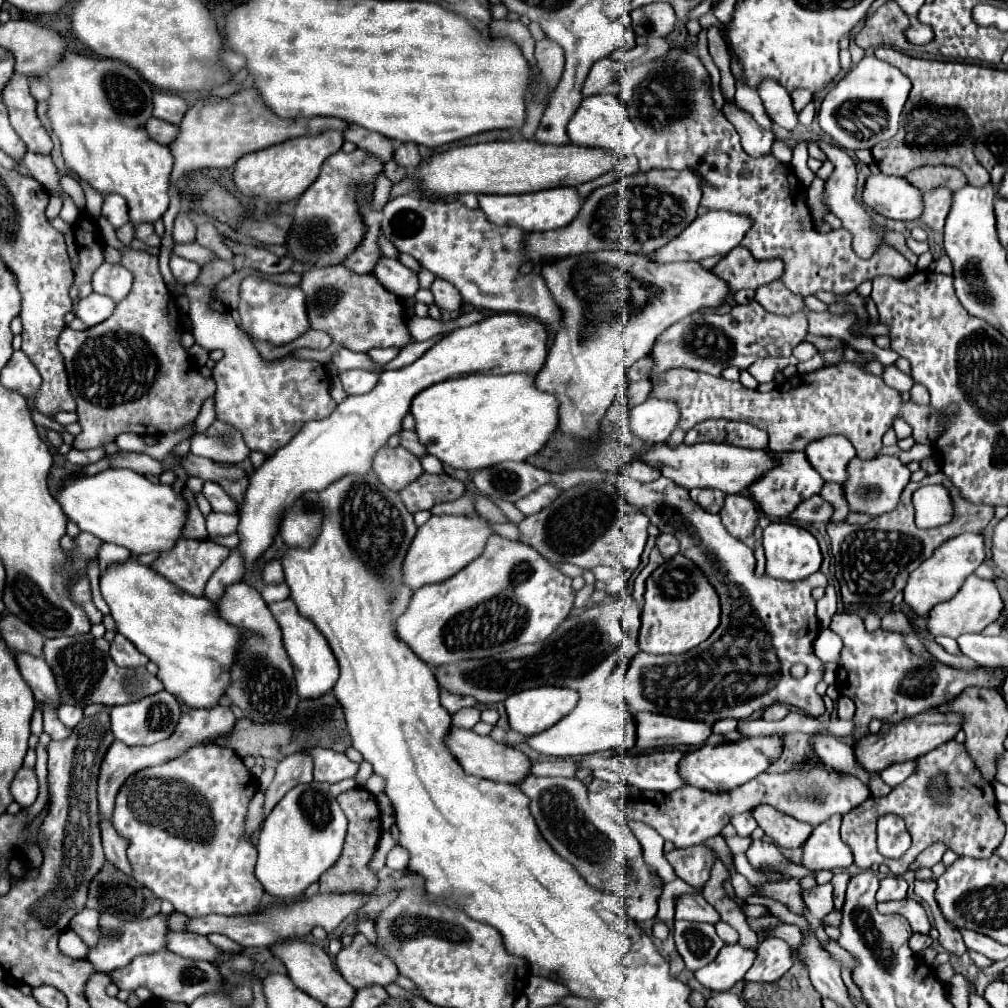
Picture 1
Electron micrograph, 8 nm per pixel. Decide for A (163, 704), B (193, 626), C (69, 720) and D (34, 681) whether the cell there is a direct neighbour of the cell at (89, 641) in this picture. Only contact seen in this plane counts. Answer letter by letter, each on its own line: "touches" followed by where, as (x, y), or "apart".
A: touches (136, 700)
B: touches (160, 682)
C: touches (72, 704)
D: touches (53, 677)

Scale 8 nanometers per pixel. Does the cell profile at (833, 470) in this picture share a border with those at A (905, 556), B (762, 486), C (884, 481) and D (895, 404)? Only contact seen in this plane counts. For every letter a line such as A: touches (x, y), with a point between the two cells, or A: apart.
A: apart
B: touches (813, 468)
C: touches (845, 469)
D: touches (832, 435)

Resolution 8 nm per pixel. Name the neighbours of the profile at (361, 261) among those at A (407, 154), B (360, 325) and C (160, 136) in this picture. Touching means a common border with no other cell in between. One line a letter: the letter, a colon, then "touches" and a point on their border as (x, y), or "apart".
A: apart
B: touches (354, 270)
C: apart

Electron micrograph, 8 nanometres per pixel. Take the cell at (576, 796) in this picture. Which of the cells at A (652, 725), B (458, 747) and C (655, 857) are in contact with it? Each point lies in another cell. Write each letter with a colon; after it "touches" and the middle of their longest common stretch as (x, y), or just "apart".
A: apart
B: touches (523, 779)
C: touches (643, 853)

